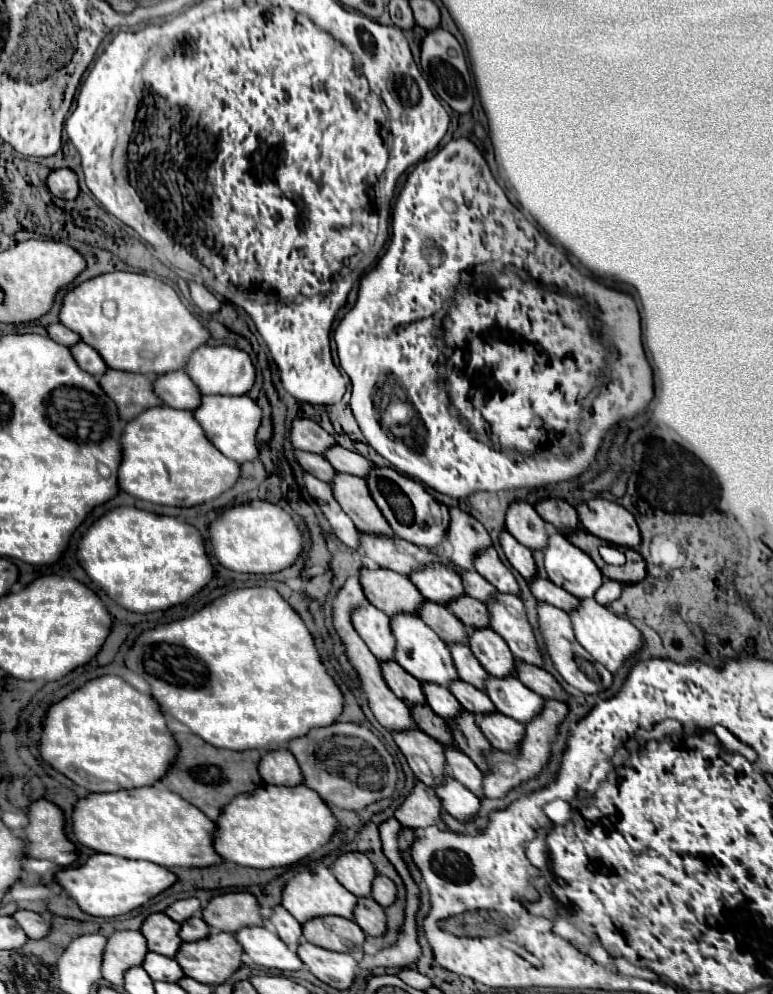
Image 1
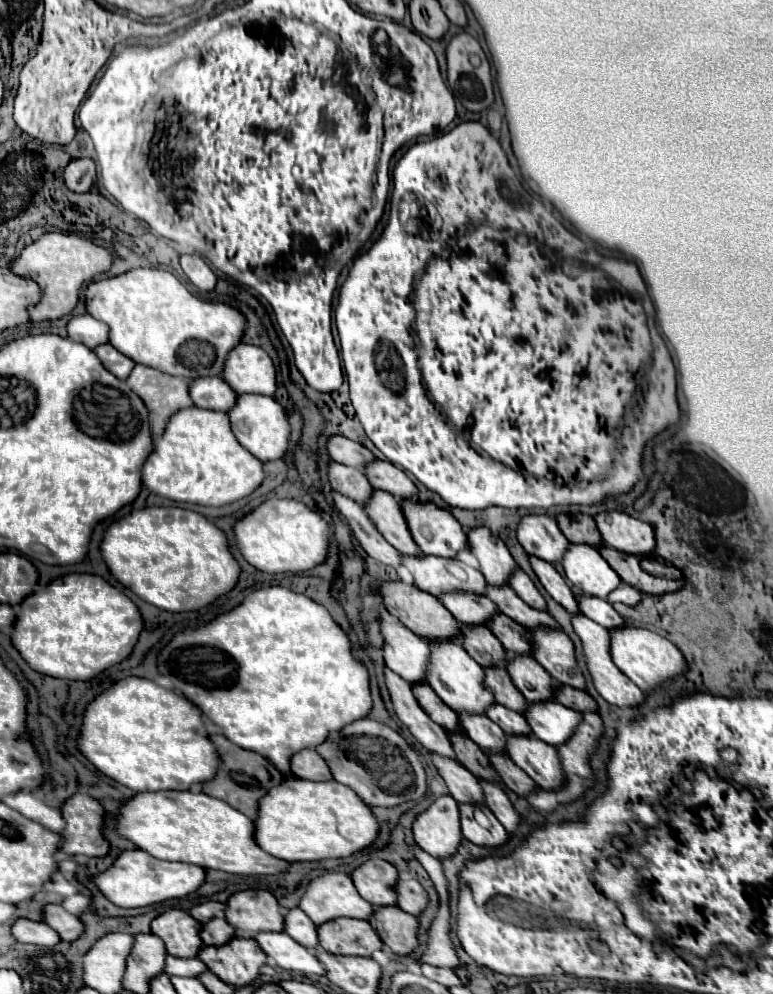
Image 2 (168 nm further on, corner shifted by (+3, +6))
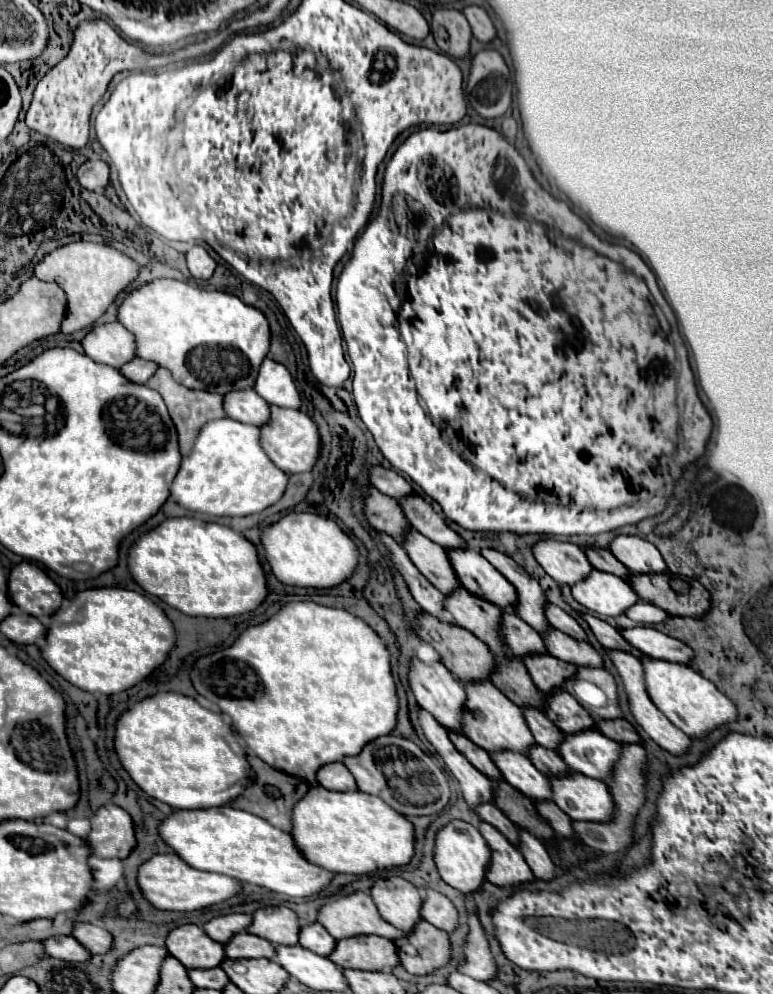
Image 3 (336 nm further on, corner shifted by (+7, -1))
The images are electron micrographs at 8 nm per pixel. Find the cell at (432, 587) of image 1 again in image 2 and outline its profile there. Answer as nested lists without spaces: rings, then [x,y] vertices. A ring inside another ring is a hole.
[[[468,591],[442,595],[442,603],[462,625],[486,625],[486,621],[498,613],[498,607],[490,599],[484,595],[470,595]]]

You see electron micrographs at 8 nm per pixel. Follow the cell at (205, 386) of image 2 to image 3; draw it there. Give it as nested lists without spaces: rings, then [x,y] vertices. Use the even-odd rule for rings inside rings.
[[[236,390],[224,396],[224,408],[230,418],[262,426],[270,422],[270,404],[254,390]]]

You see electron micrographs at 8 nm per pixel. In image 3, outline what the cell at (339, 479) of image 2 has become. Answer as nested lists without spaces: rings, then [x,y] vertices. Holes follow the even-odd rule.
[[[376,488],[374,492],[366,494],[366,518],[368,522],[388,536],[392,536],[398,544],[404,544],[404,538],[410,530],[410,522],[402,510],[402,506],[384,494],[380,494]]]

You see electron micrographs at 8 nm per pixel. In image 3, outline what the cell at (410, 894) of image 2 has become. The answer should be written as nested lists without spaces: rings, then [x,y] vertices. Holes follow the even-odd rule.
[[[426,890],[426,898],[422,904],[422,918],[446,932],[454,932],[458,928],[458,910],[444,894],[436,890]]]

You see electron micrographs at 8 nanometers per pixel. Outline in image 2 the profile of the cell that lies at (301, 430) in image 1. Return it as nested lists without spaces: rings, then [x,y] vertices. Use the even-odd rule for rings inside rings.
[[[330,435],[328,437],[328,443],[326,443],[326,449],[330,453],[330,457],[342,465],[350,465],[350,467],[360,467],[368,461],[374,459],[374,455],[362,447],[360,443],[356,441],[350,441],[342,435]]]

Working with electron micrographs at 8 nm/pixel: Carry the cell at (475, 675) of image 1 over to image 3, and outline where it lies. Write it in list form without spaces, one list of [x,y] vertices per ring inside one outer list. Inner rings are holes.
[[[524,708],[524,718],[536,738],[536,742],[548,750],[558,752],[558,746],[562,744],[562,740],[566,738],[566,734],[562,734],[562,730],[558,730],[558,726],[554,726],[554,722],[550,722],[550,718],[546,718],[546,714],[542,714],[536,708]]]

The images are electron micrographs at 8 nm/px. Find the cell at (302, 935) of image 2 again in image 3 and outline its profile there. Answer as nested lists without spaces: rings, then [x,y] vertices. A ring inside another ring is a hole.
[[[310,924],[300,930],[300,944],[320,956],[328,956],[334,950],[336,942],[338,940],[330,936],[322,924]]]

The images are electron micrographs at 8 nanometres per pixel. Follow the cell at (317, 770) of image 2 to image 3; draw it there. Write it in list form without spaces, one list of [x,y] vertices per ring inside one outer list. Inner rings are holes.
[[[332,762],[328,766],[322,766],[318,770],[318,782],[328,790],[340,790],[340,792],[358,790],[354,776],[350,774],[350,770],[346,770],[342,762]]]

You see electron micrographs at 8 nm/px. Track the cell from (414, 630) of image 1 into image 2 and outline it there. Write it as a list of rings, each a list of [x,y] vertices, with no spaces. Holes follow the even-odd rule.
[[[426,639],[428,647],[430,647],[430,667],[426,667],[426,675],[430,679],[430,687],[436,691],[436,695],[454,711],[472,711],[472,713],[484,713],[488,705],[496,703],[494,695],[482,685],[484,681],[484,669],[458,645],[458,643],[430,643],[430,639]]]

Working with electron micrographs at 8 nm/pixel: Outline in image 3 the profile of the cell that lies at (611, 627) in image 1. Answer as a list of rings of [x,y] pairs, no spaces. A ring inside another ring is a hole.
[[[644,658],[642,666],[644,666],[650,698],[666,714],[666,718],[690,738],[702,740],[708,734],[712,734],[716,728],[738,720],[738,710],[734,702],[730,702],[726,694],[722,694],[710,680],[694,672],[690,666],[682,666],[666,660],[652,660],[652,658]]]

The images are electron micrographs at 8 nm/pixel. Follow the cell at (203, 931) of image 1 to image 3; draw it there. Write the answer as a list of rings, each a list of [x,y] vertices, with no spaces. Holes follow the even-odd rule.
[[[240,932],[226,944],[226,956],[230,960],[238,960],[238,958],[268,958],[268,960],[274,960],[274,946],[260,936]]]

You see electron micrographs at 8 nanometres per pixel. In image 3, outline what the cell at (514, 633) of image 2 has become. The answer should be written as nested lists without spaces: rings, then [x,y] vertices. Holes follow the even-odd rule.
[[[536,654],[536,656],[524,656],[522,658],[534,684],[538,686],[538,690],[552,694],[554,690],[562,688],[574,674],[576,674],[576,666],[566,664],[554,656],[548,654]]]

